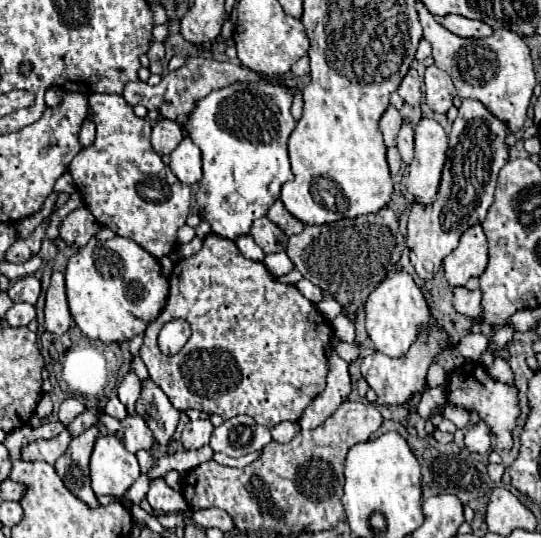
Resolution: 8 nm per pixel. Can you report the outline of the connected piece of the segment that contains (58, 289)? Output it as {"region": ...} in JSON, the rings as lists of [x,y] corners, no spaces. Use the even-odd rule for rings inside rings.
{"region":[[[56,271],[52,275],[52,283],[48,287],[46,293],[46,321],[44,327],[50,333],[62,335],[70,329],[72,325],[72,315],[68,309],[68,301],[66,301],[66,287],[64,287],[64,273]]]}

